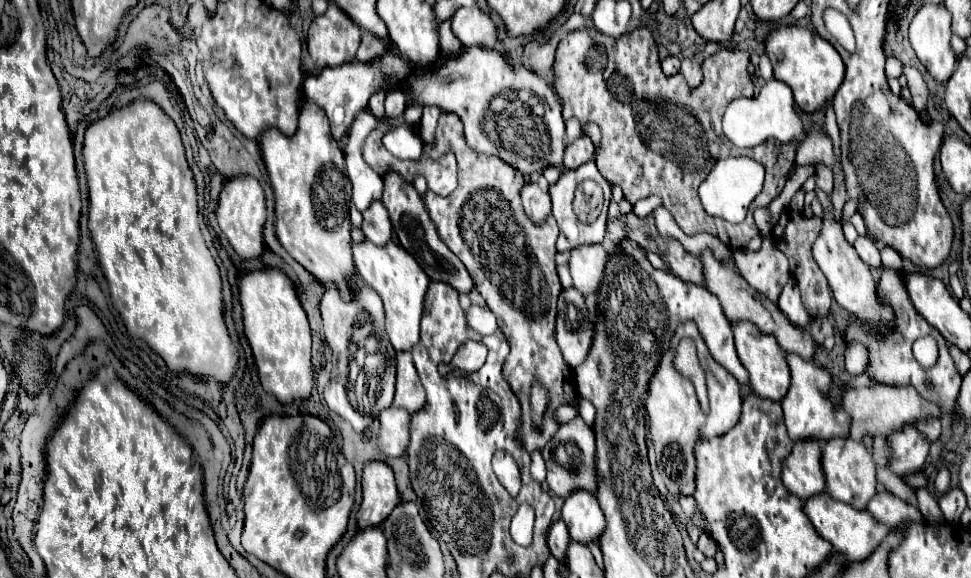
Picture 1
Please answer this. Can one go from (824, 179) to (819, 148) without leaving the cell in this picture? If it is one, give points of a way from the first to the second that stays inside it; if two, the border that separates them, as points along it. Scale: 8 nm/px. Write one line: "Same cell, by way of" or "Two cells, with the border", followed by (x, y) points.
Two cells, with the border (813, 166), (817, 163), (820, 165), (825, 165), (827, 166), (827, 168), (830, 168), (832, 170)

